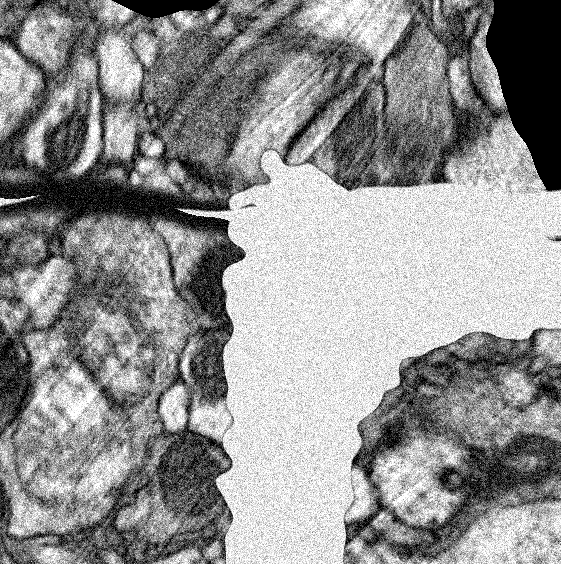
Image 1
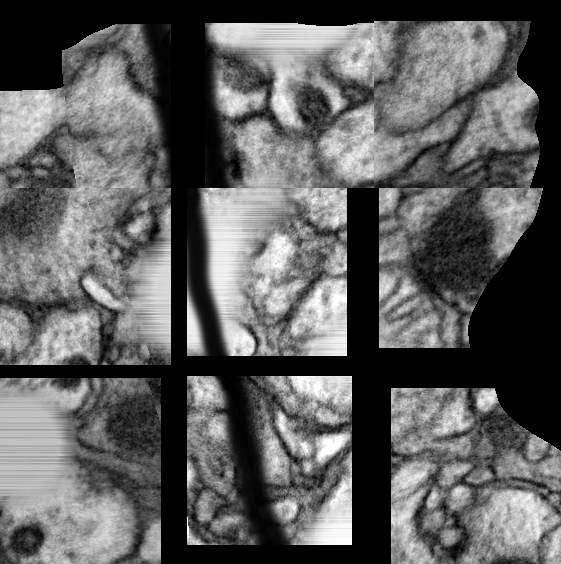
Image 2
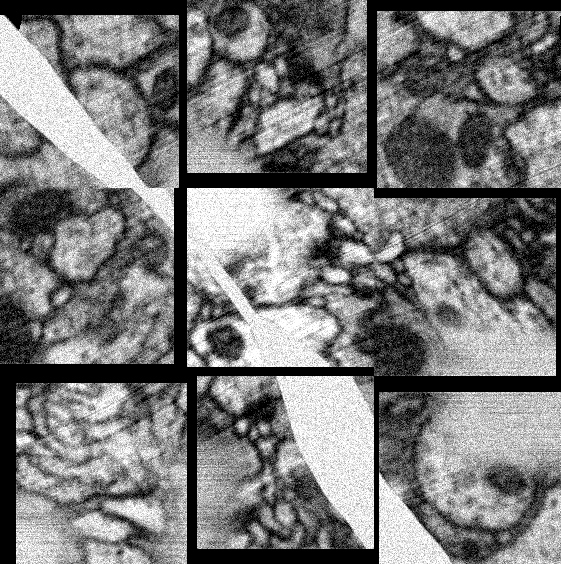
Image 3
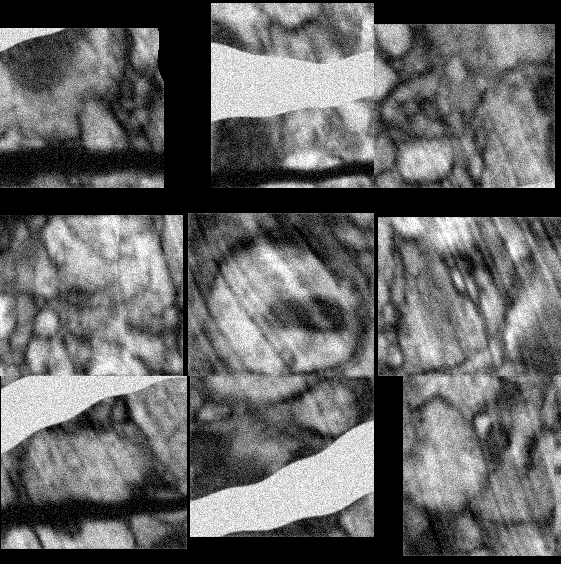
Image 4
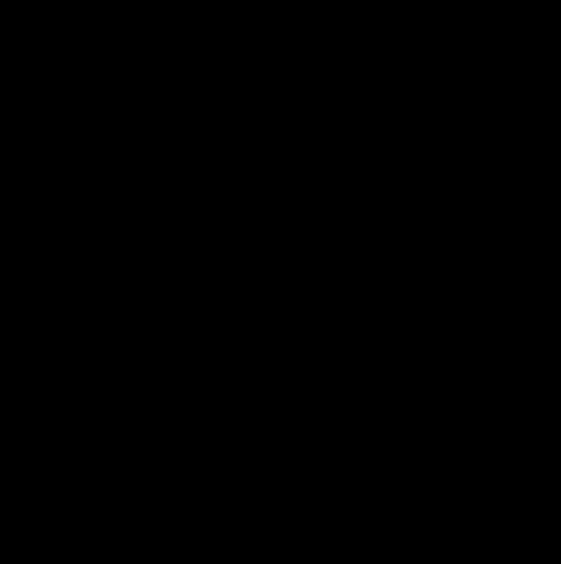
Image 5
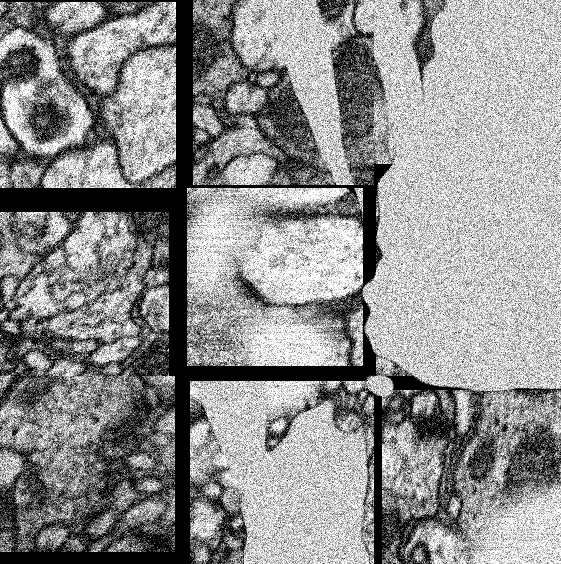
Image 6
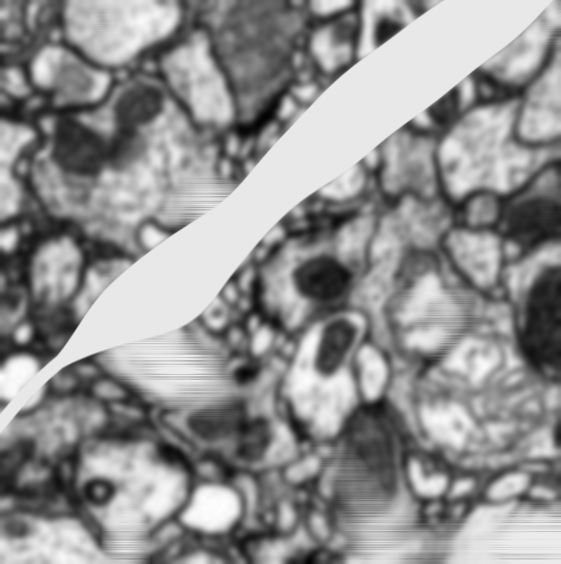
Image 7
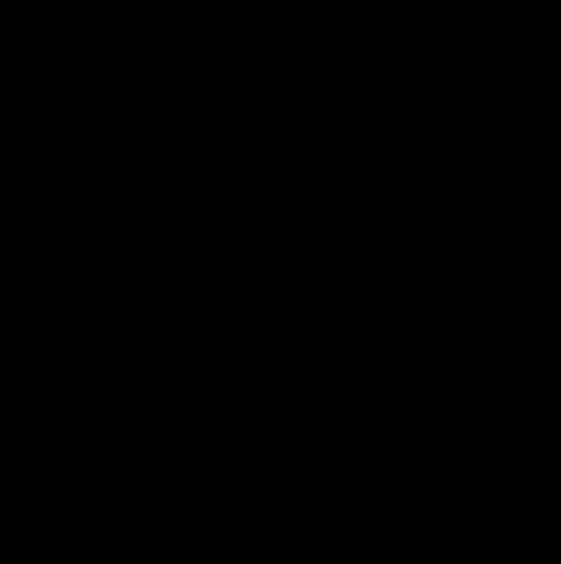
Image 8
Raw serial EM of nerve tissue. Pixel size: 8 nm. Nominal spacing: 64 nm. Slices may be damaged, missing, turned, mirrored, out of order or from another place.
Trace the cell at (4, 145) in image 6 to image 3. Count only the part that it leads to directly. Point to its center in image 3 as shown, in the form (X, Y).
(240, 30)

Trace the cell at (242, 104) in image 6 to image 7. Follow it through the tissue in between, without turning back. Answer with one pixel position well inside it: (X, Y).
(309, 468)

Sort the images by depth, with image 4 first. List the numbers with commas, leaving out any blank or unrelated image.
4, 3, 2, 7, 1, 6

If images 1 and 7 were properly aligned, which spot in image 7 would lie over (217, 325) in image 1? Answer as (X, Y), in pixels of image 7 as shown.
(332, 306)

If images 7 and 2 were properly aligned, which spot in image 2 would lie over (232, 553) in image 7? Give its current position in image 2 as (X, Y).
(202, 518)

